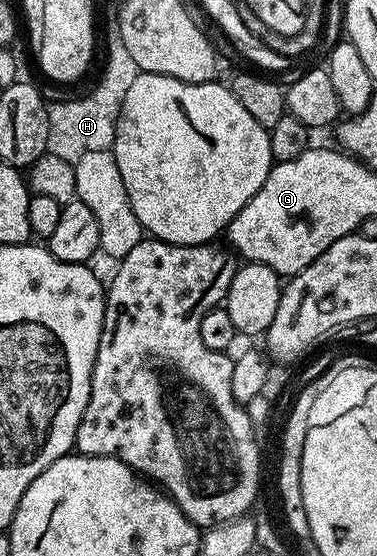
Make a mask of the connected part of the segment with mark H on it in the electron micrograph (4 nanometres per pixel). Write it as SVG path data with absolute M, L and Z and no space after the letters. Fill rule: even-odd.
M111 27L107 33L107 63L95 91L79 99L46 102L48 119L48 154L61 157L75 164L84 154L94 151L112 150L117 132L118 115L123 100L141 72L123 42L121 31Z

